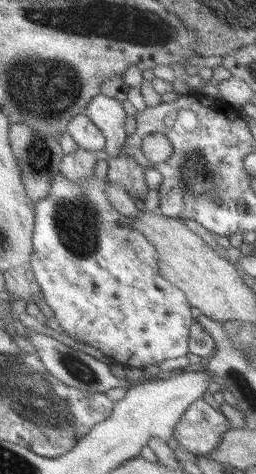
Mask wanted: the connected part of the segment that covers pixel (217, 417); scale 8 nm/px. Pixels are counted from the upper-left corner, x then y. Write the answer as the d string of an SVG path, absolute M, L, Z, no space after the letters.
M197 399L190 406L187 406L187 410L175 423L172 438L178 444L181 455L204 455L210 450L214 450L221 434L230 428L229 421L221 412L213 410L202 399Z

